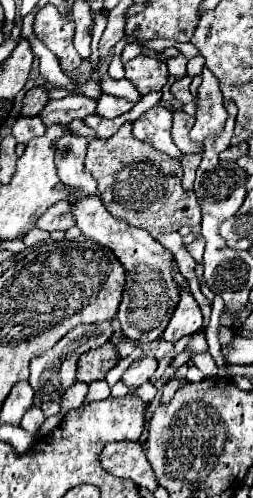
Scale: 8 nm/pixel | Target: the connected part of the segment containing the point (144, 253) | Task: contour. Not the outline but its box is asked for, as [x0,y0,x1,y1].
[71,196,179,344]

